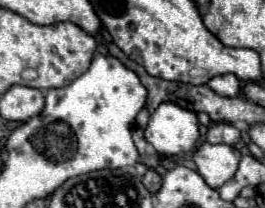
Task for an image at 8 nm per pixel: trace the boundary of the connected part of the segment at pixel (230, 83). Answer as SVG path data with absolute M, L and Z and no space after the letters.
M219 75L219 77L213 77L209 83L207 83L215 93L223 95L223 97L233 97L233 95L239 95L239 89L241 89L241 83L235 75Z

